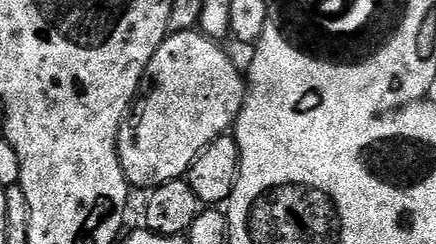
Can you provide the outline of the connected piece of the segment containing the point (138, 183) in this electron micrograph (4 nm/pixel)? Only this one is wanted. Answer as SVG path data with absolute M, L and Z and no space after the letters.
M198 30L170 32L160 50L152 54L152 62L148 62L146 71L146 96L144 92L135 99L132 111L118 135L118 157L127 184L135 189L153 190L164 182L183 179L201 152L233 129L240 110L246 103L248 80L243 73L242 76L238 73L233 58L222 47L219 41L203 36Z

